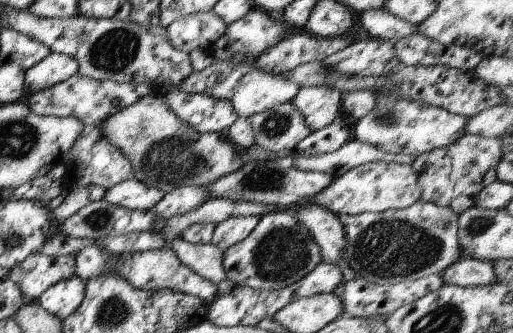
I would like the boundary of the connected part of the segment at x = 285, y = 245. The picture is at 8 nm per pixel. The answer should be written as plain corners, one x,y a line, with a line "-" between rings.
293,208
270,209
259,217
256,226
244,240
221,253
225,277
232,281
234,286
246,285
264,290
278,290
294,284
320,261
318,245
313,241
311,232
298,222

